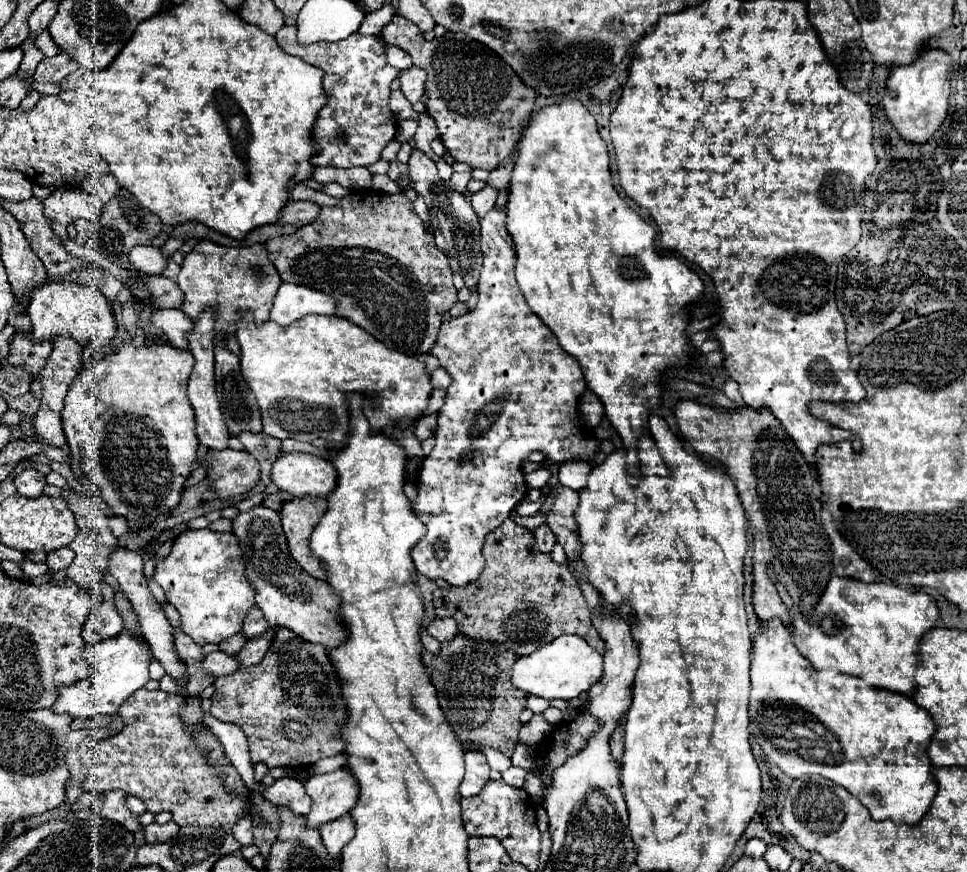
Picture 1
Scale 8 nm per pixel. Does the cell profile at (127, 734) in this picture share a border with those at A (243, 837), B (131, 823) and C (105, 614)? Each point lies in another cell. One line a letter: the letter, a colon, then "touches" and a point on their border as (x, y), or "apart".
A: touches (239, 819)
B: touches (116, 789)
C: apart

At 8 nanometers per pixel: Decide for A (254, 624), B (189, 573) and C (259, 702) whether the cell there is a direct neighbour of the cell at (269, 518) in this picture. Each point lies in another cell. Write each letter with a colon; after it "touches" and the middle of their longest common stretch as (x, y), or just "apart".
A: touches (263, 615)
B: touches (244, 566)
C: touches (301, 637)

